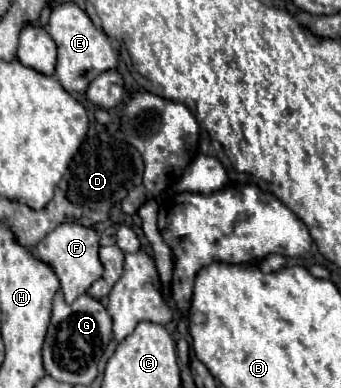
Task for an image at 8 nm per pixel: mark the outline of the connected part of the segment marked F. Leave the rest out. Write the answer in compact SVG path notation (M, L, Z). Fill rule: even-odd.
M61 224L57 226L51 234L47 234L37 246L37 258L41 258L43 262L47 262L55 274L59 276L61 282L61 290L65 294L65 300L71 304L77 296L85 294L87 288L101 278L103 274L103 266L99 260L99 234L91 228L91 226L83 226L83 224Z

